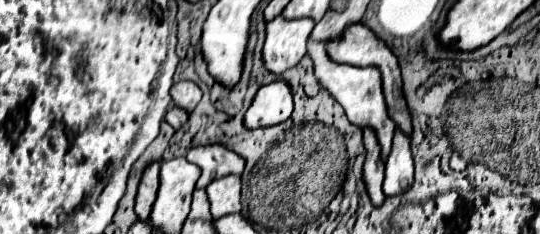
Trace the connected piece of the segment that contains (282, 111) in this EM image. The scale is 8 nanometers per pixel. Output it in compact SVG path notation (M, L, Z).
M275 80L259 88L245 114L247 128L263 128L285 122L293 112L293 96L287 80Z

